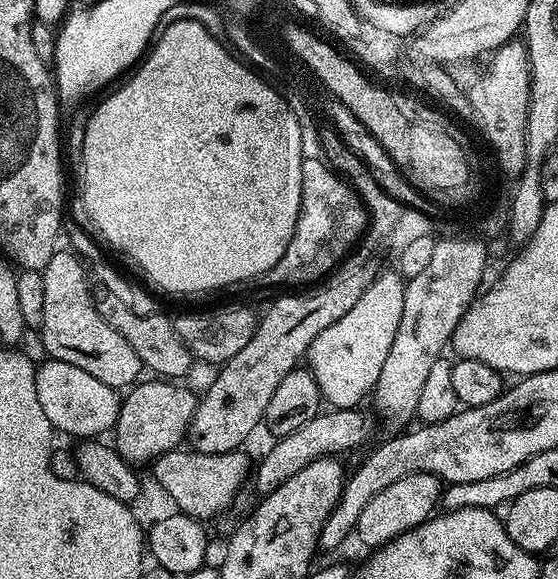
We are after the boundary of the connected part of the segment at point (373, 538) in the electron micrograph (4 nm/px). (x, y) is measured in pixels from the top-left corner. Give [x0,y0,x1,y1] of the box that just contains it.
[356,472,443,550]

